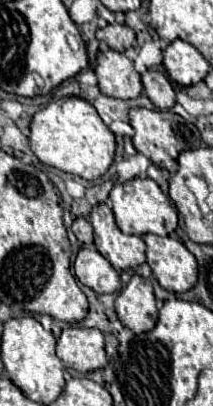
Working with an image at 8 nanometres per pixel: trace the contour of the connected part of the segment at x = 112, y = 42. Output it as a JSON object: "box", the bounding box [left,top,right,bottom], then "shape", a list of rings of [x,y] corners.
{"box":[96,24,136,52],"shape":[[[108,24],[106,28],[100,28],[96,32],[96,38],[102,40],[102,42],[106,42],[112,50],[124,52],[124,50],[128,50],[128,48],[134,46],[136,34],[126,24]]]}

